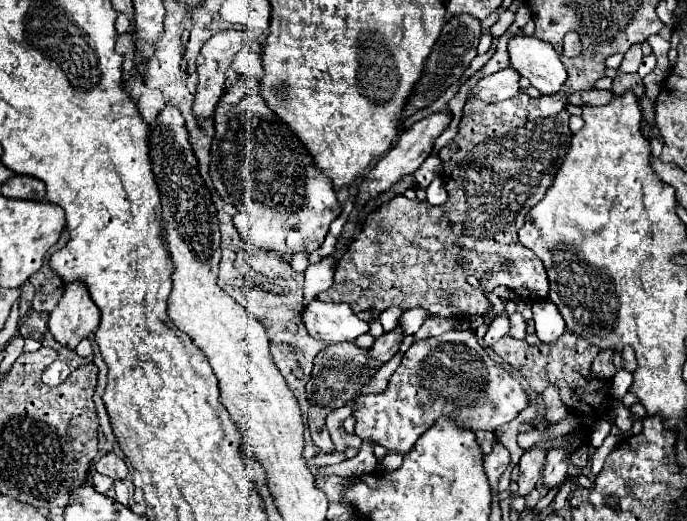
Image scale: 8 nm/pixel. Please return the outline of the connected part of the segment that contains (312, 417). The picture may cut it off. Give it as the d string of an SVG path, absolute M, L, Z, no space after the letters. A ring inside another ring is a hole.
M355 341L353 343L333 343L327 345L317 357L315 357L315 367L311 371L311 379L307 383L307 399L309 399L309 431L313 443L319 447L323 453L333 453L335 445L329 437L329 431L325 427L325 417L329 411L347 405L353 401L365 385L371 383L373 375L379 371L377 359L369 355L369 349L359 347Z

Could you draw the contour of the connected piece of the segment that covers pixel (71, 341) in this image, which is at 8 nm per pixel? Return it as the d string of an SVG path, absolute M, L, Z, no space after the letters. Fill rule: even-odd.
M83 281L65 285L65 293L57 307L49 313L47 327L51 335L65 347L75 349L99 325L99 309L93 303Z

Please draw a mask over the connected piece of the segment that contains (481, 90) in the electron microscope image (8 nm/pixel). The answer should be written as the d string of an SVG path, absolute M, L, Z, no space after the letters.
M513 67L501 69L501 71L493 73L493 75L483 77L473 87L473 95L477 99L481 99L481 101L487 101L487 103L497 103L497 101L511 99L521 89L519 79L521 79L521 75L517 75L517 71L513 71Z

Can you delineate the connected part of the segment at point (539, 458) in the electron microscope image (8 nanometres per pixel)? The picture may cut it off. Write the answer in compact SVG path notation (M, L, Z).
M531 447L523 453L521 463L519 463L521 475L517 479L517 485L519 485L517 493L519 495L527 495L531 489L537 487L543 465L545 465L545 457L547 457L547 449L543 449L543 447Z

